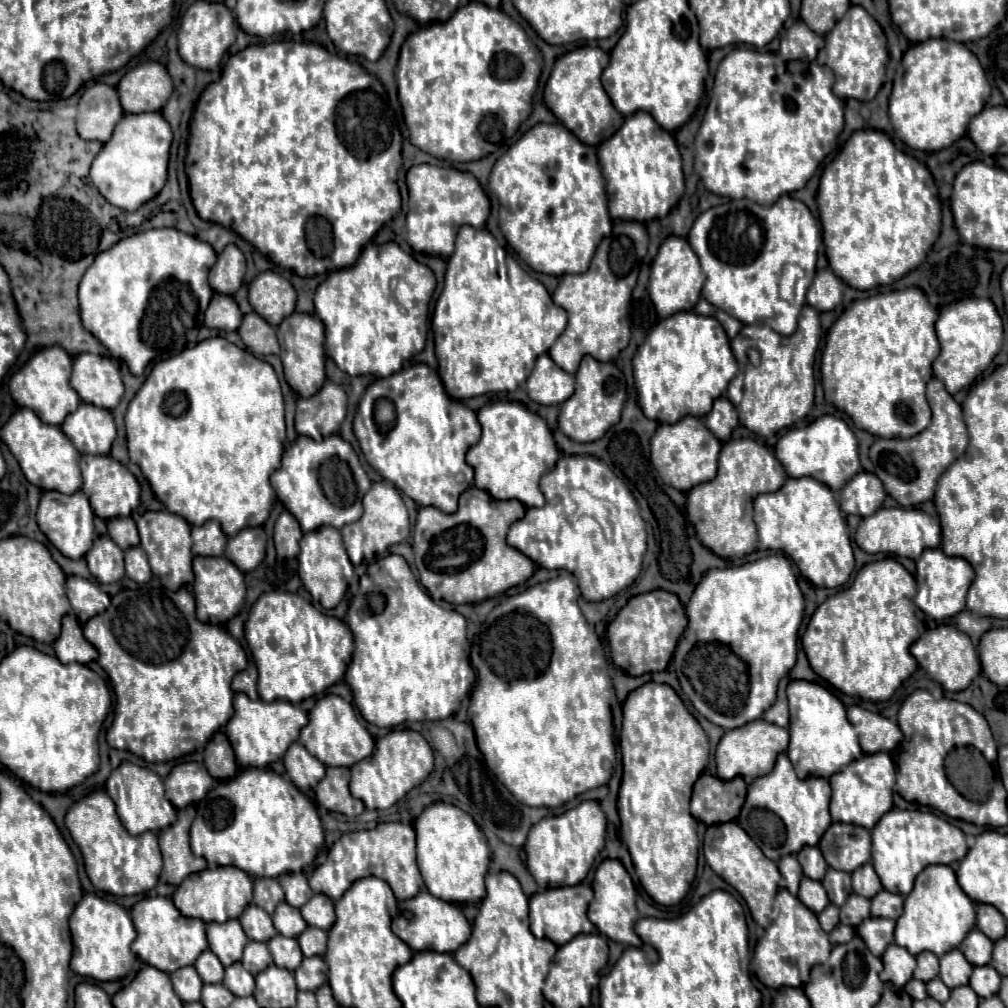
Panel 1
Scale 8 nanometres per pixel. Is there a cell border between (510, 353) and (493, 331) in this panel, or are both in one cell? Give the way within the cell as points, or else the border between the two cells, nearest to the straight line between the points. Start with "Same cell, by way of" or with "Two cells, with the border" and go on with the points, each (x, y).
Same cell, by way of (506, 338)

